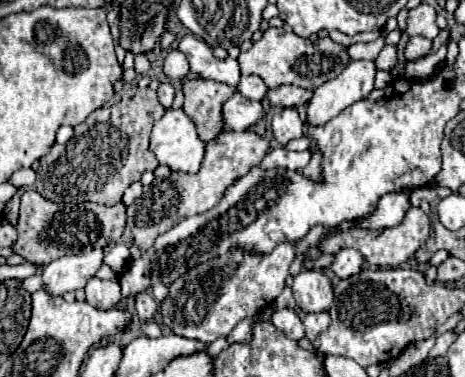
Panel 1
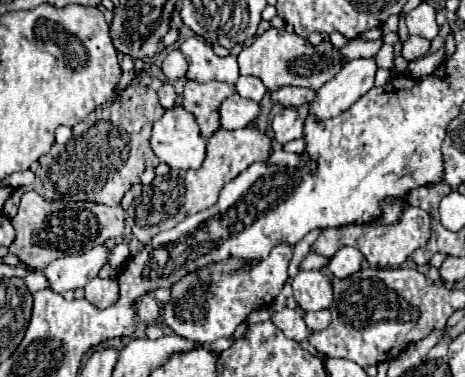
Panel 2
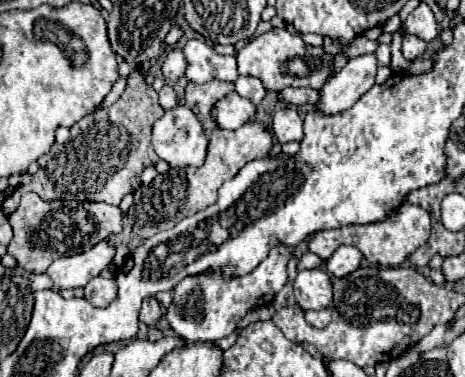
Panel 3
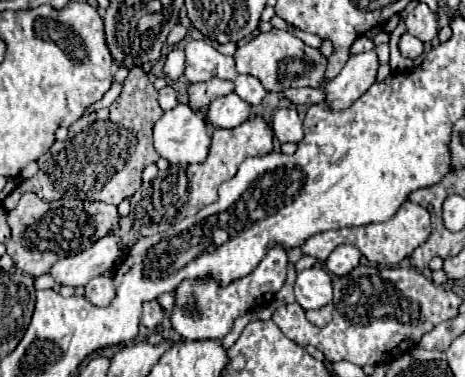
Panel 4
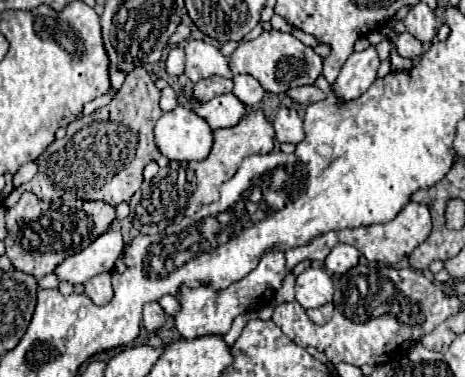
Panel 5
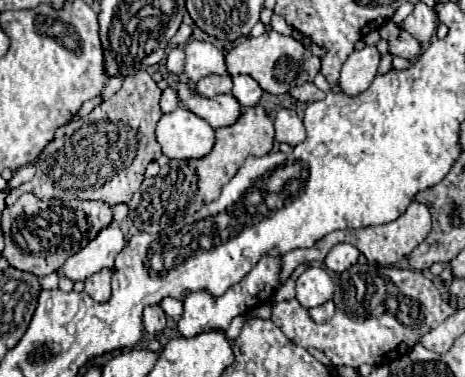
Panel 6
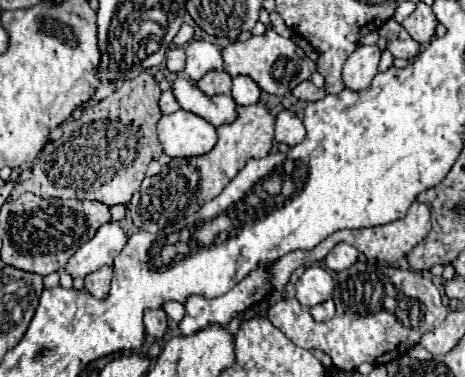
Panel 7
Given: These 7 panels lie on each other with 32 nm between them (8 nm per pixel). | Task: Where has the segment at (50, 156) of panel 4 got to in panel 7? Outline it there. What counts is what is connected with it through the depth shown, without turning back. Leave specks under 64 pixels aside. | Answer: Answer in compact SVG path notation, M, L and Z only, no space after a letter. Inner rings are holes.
M148 72L124 80L110 98L90 108L82 118L62 126L62 138L44 146L34 164L34 176L20 182L8 200L32 192L40 198L98 200L108 206L128 204L144 180L146 166L162 154L162 144L156 136L156 124L162 116L158 100L158 82Z

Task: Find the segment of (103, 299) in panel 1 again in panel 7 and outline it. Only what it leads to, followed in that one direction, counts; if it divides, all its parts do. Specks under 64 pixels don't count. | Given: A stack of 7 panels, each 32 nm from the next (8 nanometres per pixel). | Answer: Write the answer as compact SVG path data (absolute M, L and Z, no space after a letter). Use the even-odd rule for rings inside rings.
M104 266L104 268L92 272L92 274L88 274L88 276L84 278L84 282L86 282L84 288L86 288L86 292L90 292L94 298L102 300L102 298L108 296L108 292L110 292L110 280L112 280L112 268Z

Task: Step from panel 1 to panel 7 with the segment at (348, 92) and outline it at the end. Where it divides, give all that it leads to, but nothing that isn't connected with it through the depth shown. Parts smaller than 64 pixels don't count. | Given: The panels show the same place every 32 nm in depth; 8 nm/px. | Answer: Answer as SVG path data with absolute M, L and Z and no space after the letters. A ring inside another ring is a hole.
M360 46L356 48L344 68L342 68L342 82L344 88L352 92L360 92L368 88L372 78L378 74L378 62L380 62L380 50L378 46Z

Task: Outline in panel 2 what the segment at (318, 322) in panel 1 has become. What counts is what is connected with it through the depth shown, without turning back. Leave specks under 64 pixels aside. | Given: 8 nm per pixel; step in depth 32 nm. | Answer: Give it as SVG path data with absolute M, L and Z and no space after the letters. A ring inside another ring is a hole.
M320 310L320 312L308 312L306 316L304 316L304 322L306 322L306 326L310 328L310 330L324 330L324 328L328 328L328 324L330 324L330 312L328 310Z

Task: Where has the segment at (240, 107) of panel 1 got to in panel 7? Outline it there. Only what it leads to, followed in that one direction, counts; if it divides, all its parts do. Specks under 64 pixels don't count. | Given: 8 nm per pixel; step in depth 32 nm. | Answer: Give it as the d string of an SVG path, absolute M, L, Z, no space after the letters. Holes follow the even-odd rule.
M178 76L174 86L174 96L178 100L178 104L188 110L198 114L200 118L208 120L212 126L220 126L220 124L230 124L232 120L236 120L236 108L238 104L232 100L230 94L218 94L218 96L206 96L202 94L188 78Z

